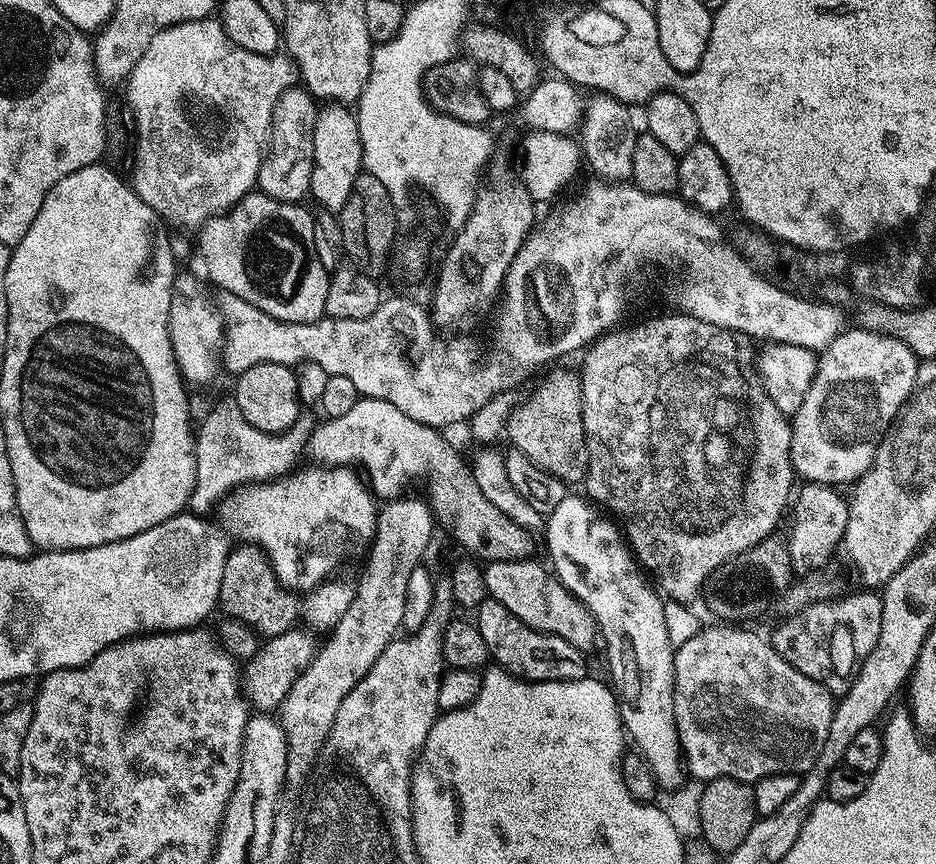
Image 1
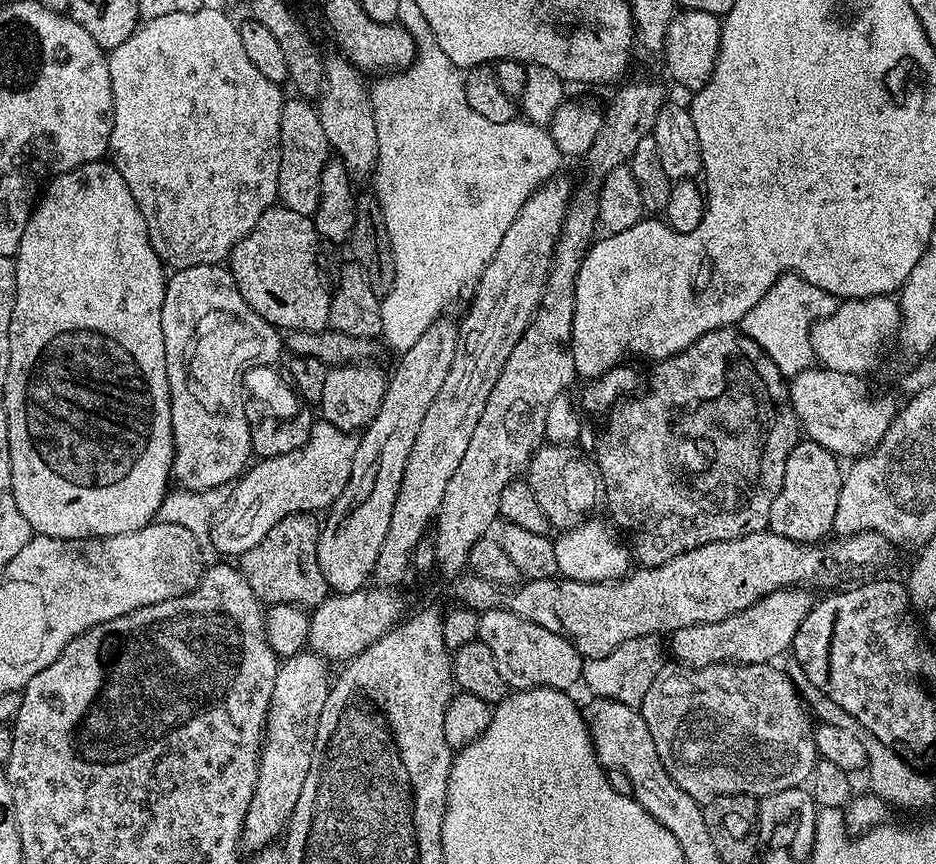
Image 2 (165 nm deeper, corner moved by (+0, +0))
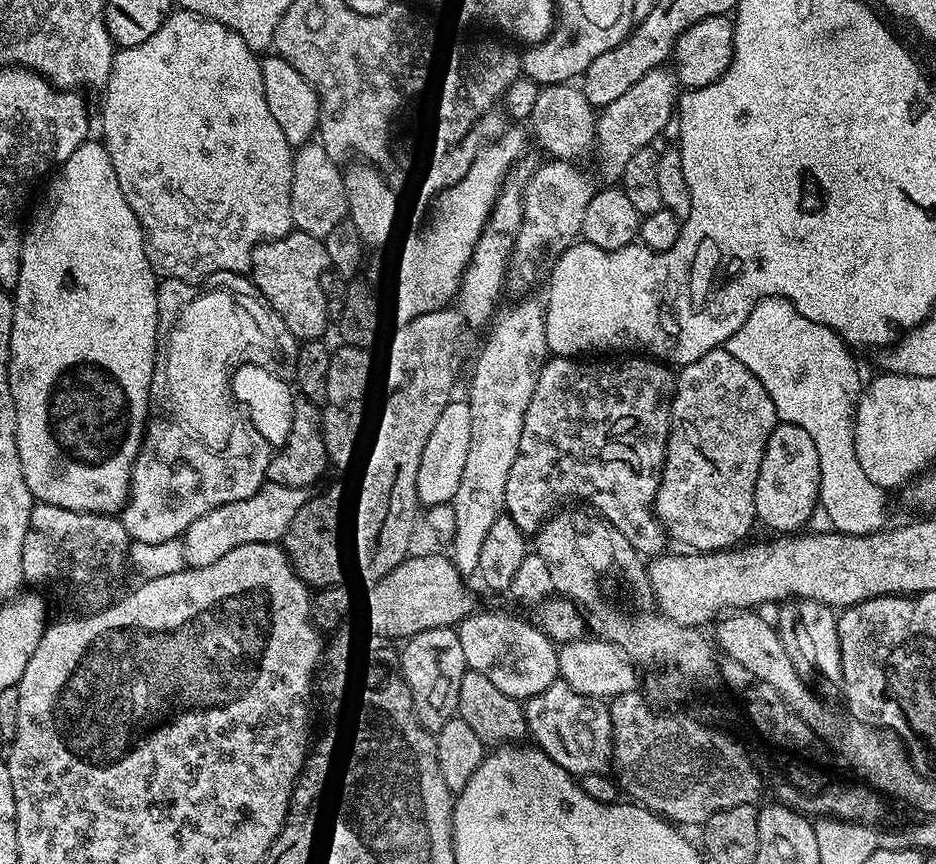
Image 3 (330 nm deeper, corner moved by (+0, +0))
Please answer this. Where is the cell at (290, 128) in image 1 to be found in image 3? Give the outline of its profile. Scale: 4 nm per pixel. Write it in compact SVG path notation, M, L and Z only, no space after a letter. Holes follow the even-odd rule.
M318 142L302 144L295 149L290 182L290 214L295 231L321 238L345 223L348 203L344 189L344 173L341 165L332 160L330 154L326 154L326 150Z

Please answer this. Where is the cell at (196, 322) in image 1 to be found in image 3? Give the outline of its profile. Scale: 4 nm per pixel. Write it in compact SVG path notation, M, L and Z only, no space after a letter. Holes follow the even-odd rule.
M216 272L213 276L207 276L205 280L199 282L189 282L187 280L169 280L167 278L159 281L156 293L158 294L158 330L156 335L162 347L158 352L158 363L156 372L152 375L152 385L148 395L148 418L144 426L144 441L140 444L140 449L136 455L136 461L132 467L132 477L128 483L128 500L122 509L122 519L124 528L129 537L136 540L142 546L151 546L162 543L166 540L175 540L183 537L184 531L190 526L190 522L198 522L210 510L214 510L223 504L230 502L242 502L242 498L250 498L259 490L260 485L265 483L268 474L268 462L270 459L270 445L258 430L248 421L247 415L238 407L232 398L232 387L230 385L230 370L241 364L253 364L263 368L280 370L280 367L295 369L296 349L298 341L294 334L282 322L282 318L277 312L273 312L263 300L260 299L251 279L247 275L239 272Z

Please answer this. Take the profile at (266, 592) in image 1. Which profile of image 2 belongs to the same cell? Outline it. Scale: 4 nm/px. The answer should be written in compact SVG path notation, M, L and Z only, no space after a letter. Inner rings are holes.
M295 512L278 526L270 529L270 534L258 542L244 555L239 557L240 573L246 578L250 590L265 605L299 604L305 610L314 610L330 595L326 578L318 564L316 540L320 537L321 525L315 515L306 512Z

